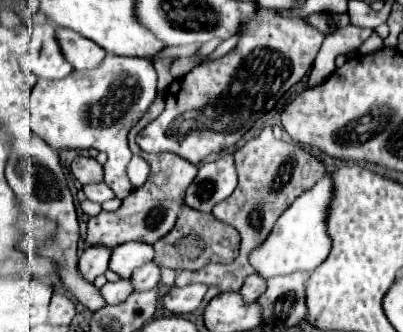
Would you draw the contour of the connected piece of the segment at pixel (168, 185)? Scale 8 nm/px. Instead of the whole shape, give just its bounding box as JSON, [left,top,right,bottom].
[78,94,198,282]

